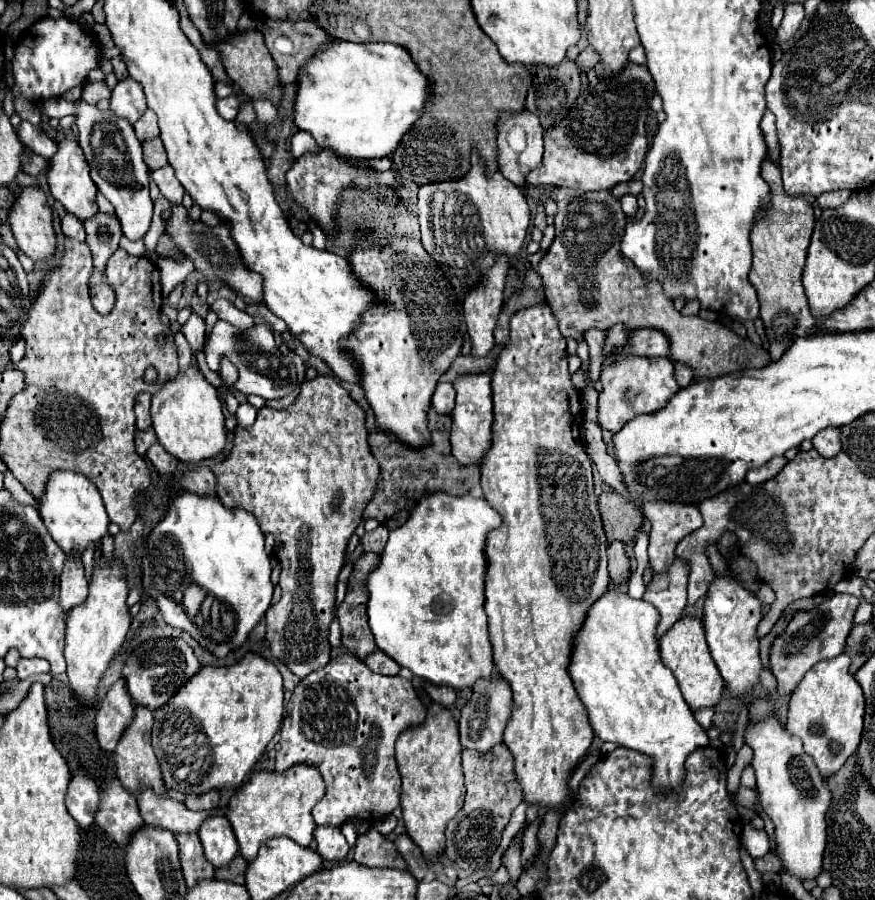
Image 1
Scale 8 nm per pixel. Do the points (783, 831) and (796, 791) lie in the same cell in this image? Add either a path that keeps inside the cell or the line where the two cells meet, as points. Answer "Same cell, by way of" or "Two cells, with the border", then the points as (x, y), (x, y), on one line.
Same cell, by way of (791, 814)

